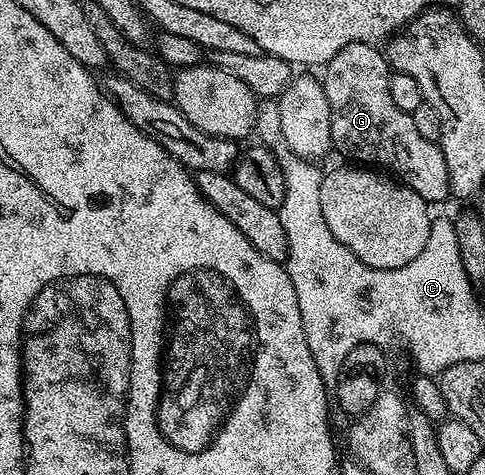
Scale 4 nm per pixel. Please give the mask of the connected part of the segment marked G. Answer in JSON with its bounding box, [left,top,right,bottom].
[323,41,450,203]

